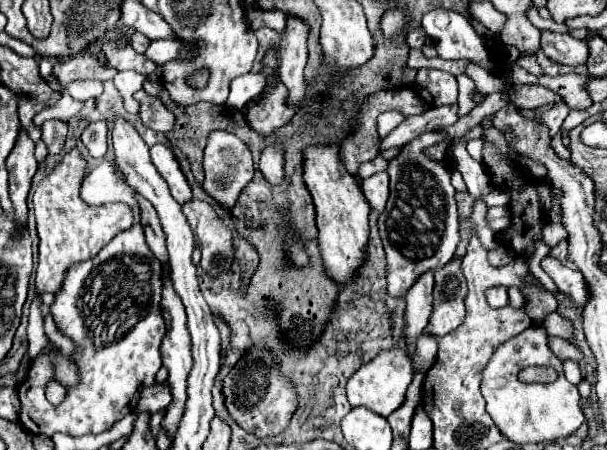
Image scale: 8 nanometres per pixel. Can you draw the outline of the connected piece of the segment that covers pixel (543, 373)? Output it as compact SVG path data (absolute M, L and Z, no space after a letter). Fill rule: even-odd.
M536 366L522 369L518 374L521 382L554 382L556 380L556 370L551 367Z

